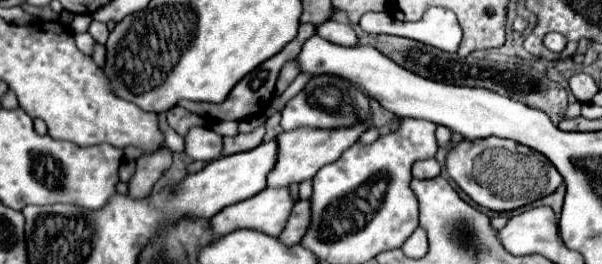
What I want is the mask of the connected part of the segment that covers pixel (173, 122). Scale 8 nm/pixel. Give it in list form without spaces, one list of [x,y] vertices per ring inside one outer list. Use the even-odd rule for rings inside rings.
[[[175,106],[167,112],[167,118],[169,118],[169,126],[179,134],[179,136],[185,136],[193,126],[205,126],[205,120],[181,106]]]

